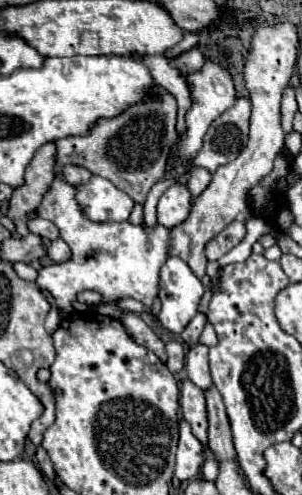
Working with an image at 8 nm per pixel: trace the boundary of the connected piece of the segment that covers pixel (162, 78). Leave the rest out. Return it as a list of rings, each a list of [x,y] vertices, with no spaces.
[[[162,54],[138,56],[138,60],[148,66],[154,84],[166,88],[178,100],[178,132],[182,132],[184,114],[190,108],[190,90],[188,90],[186,80],[182,78],[182,72]]]

